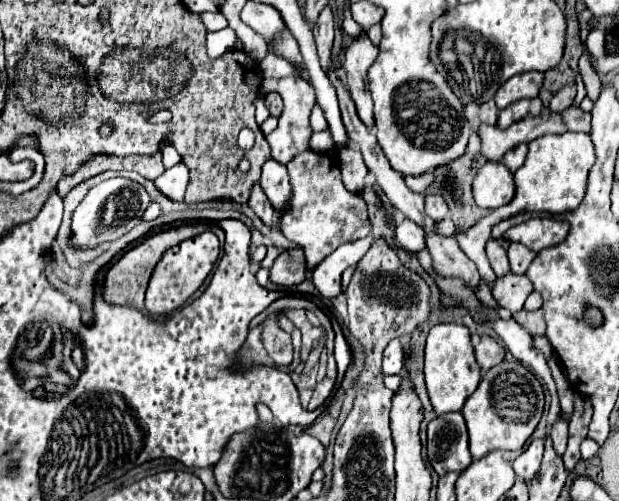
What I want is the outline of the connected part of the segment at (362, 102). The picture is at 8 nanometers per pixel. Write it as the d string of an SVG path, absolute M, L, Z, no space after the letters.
M360 33L352 37L342 59L342 69L346 71L346 87L350 91L350 97L356 103L358 117L368 127L374 125L374 117L372 117L372 97L366 87L368 85L366 71L370 63L376 59L376 55L378 55L378 49L372 45L368 35Z

